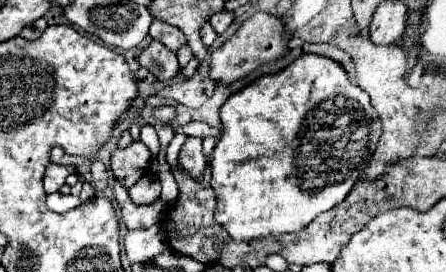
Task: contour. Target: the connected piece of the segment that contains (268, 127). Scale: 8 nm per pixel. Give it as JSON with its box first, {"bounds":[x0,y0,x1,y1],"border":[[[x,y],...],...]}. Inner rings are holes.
{"bounds":[211,53,381,241],"border":[[[303,53],[291,65],[281,69],[279,73],[261,75],[259,79],[255,79],[253,83],[249,83],[241,91],[233,93],[225,101],[225,105],[221,107],[221,123],[223,123],[223,133],[221,133],[219,141],[217,141],[213,157],[211,157],[211,175],[213,175],[211,177],[211,187],[213,187],[215,199],[217,199],[215,219],[237,241],[249,241],[249,239],[267,237],[267,235],[283,235],[283,233],[301,231],[317,215],[329,211],[337,203],[341,203],[347,197],[347,193],[351,191],[351,187],[355,185],[355,181],[363,175],[363,163],[367,163],[367,159],[373,155],[375,143],[377,143],[377,139],[381,135],[381,123],[379,123],[379,117],[377,117],[375,109],[369,103],[369,95],[349,81],[347,71],[343,69],[343,65],[339,65],[337,61],[333,61],[329,57],[313,55],[313,53]]]}

